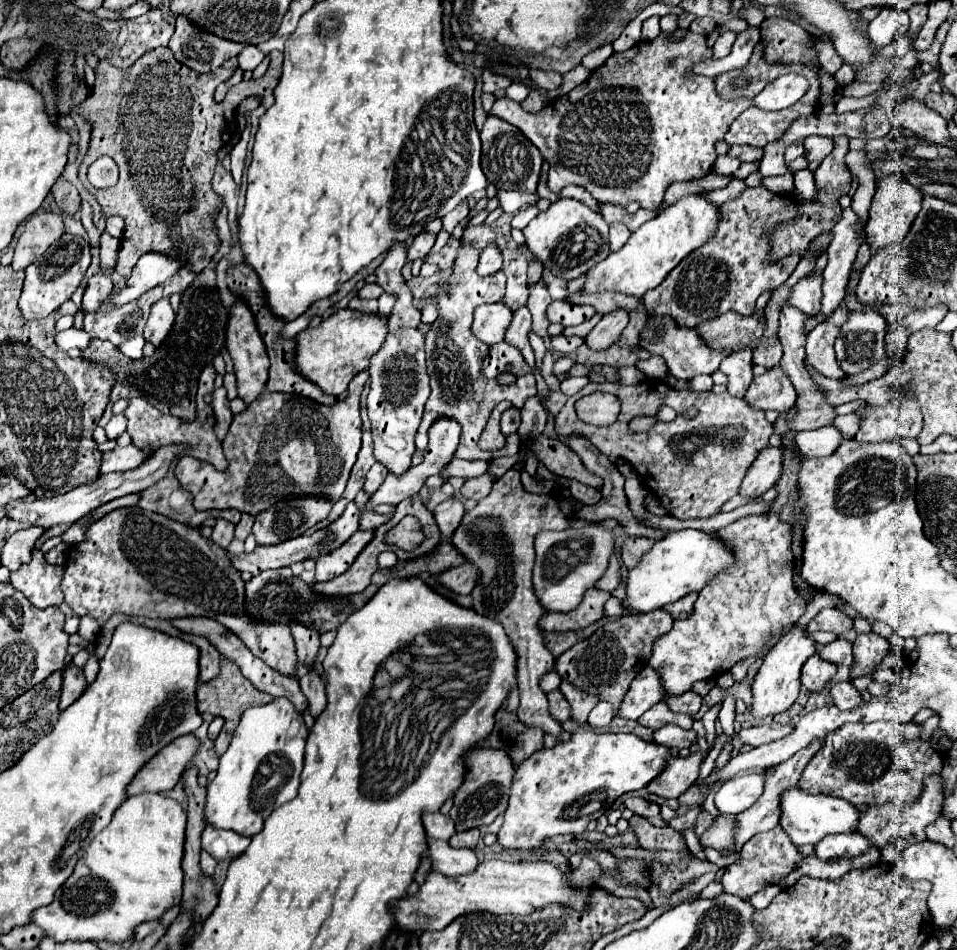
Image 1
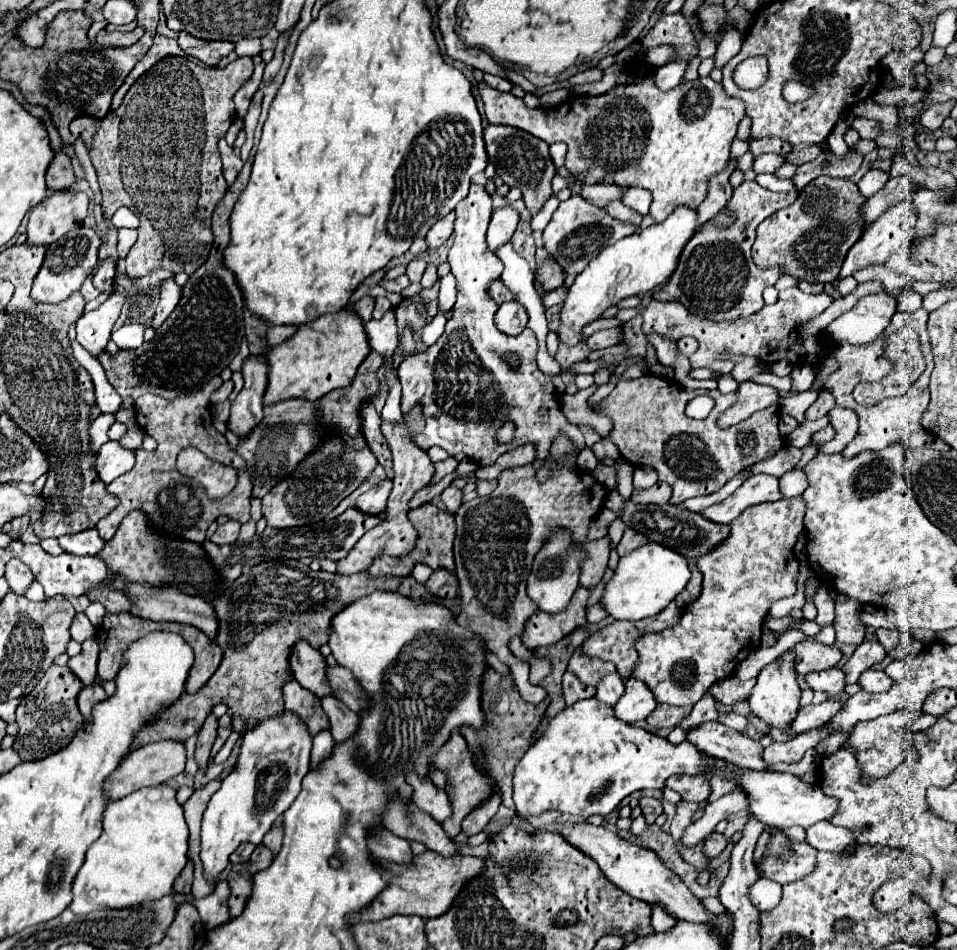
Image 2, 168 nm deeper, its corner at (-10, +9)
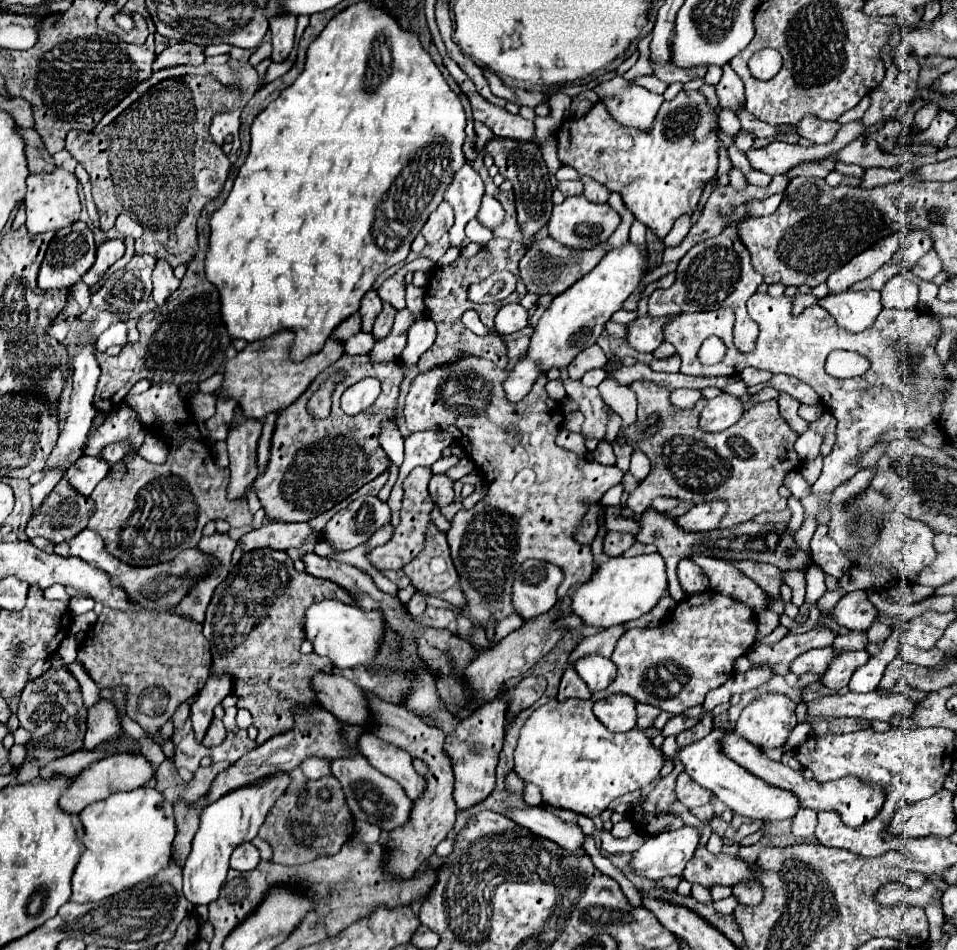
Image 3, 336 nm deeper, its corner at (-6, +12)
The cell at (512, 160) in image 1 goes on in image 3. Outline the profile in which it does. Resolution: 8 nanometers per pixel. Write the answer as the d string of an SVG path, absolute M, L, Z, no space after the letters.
M491 138L483 146L485 156L491 156L495 160L495 166L499 166L499 174L513 184L513 192L517 198L517 220L523 230L525 242L523 246L527 248L531 244L531 236L547 224L551 216L551 184L549 184L549 174L545 160L541 156L541 146L537 142L529 140L511 140L511 138Z

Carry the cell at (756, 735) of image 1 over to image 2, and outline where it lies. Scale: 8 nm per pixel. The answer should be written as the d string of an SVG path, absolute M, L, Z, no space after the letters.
M829 699L829 701L823 701L821 705L807 705L807 707L801 707L799 713L797 713L797 719L791 723L791 729L789 731L795 731L795 733L805 733L805 731L811 731L811 729L817 729L825 723L829 723L845 705L845 699Z

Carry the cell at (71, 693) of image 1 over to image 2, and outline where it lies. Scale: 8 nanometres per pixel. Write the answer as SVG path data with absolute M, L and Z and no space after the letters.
M95 683L91 687L83 687L83 691L79 693L77 705L79 705L85 721L91 721L91 709L93 709L93 705L101 703L103 699L107 699L107 693L103 691L103 687L99 683Z

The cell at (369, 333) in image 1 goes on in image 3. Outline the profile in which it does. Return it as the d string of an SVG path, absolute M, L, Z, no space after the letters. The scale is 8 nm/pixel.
M279 330L277 334L273 334L265 340L247 344L245 350L241 350L235 358L231 358L225 364L225 380L223 380L221 388L217 390L217 394L223 392L225 396L235 398L237 404L241 406L241 410L249 418L263 420L267 412L277 412L277 410L283 410L289 404L293 404L327 366L331 366L345 354L345 342L333 340L329 336L321 352L307 356L307 360L293 362L291 360L293 340L295 340L295 334L291 330Z

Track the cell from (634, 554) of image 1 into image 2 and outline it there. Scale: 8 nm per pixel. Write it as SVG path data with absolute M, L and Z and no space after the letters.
M627 527L625 533L623 533L623 537L621 537L621 541L619 541L619 545L617 545L615 549L617 549L619 557L623 557L623 555L627 555L627 553L639 549L639 547L645 545L647 541L649 541L647 537L643 537L641 533L635 533L631 527Z

